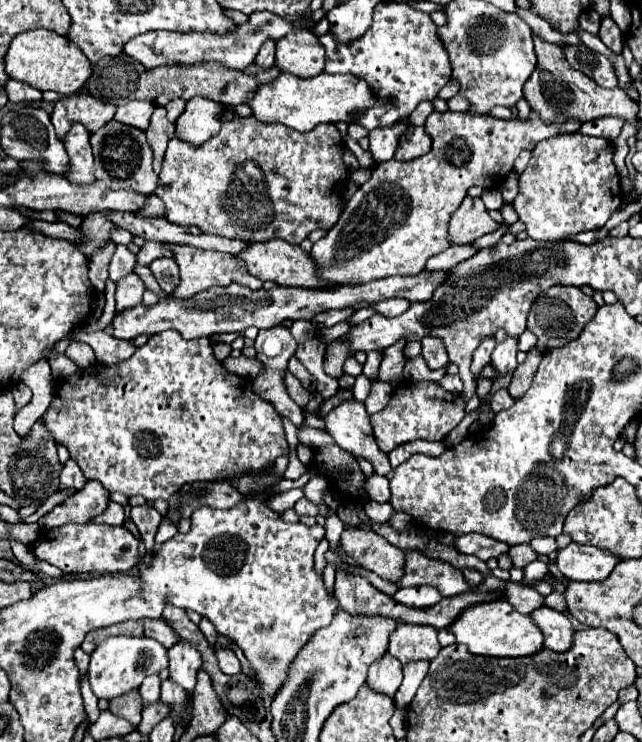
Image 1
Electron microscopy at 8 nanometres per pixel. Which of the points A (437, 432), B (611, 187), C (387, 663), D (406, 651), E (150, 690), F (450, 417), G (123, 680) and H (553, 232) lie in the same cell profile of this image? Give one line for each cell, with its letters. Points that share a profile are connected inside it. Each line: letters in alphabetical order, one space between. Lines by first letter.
A F
B H
C
D
E
G

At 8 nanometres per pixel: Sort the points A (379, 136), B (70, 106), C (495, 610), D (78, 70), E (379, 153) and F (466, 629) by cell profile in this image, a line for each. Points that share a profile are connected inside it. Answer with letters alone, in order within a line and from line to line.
A E
B
C F
D

